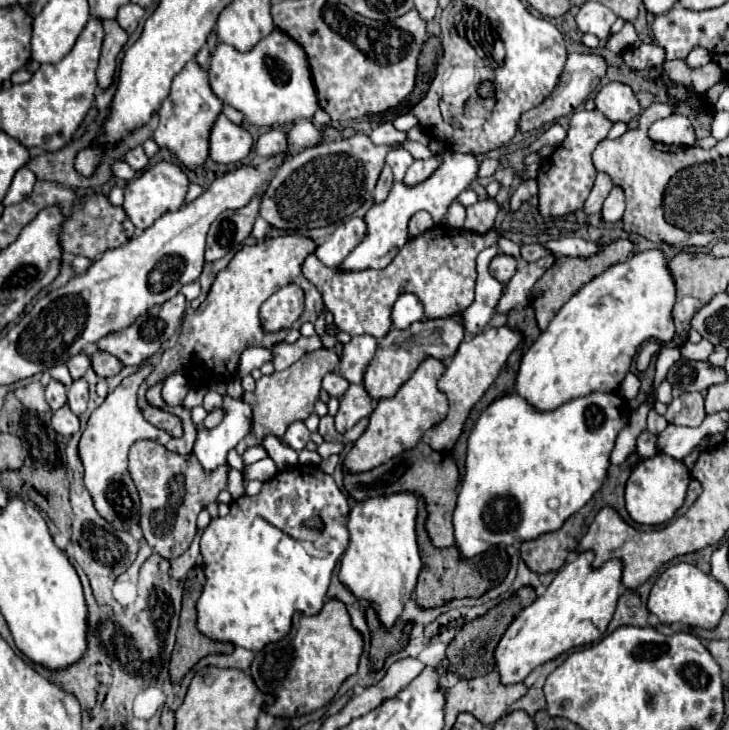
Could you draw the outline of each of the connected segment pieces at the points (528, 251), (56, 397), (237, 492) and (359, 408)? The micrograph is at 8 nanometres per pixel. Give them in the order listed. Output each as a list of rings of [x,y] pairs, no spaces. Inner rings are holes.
[[[534,243],[534,245],[522,245],[522,259],[524,261],[538,261],[546,255],[552,255],[552,251],[548,251],[546,247],[542,247],[542,243]]]
[[[50,381],[48,385],[46,385],[46,401],[48,401],[48,405],[56,411],[56,409],[60,409],[60,407],[64,407],[66,405],[66,387],[60,383],[60,381]]]
[[[232,469],[230,473],[228,473],[228,493],[232,495],[232,499],[238,499],[238,497],[242,497],[244,495],[244,477],[242,477],[242,473],[240,471],[236,471],[236,469]]]
[[[350,385],[350,389],[344,393],[340,401],[340,409],[336,413],[336,431],[346,433],[352,429],[362,417],[368,417],[372,413],[372,399],[368,397],[366,389],[360,385]]]

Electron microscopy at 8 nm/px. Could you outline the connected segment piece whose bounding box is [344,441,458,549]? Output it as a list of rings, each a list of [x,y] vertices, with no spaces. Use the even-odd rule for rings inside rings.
[[[418,443],[414,449],[404,451],[400,457],[388,461],[366,473],[344,473],[344,491],[354,501],[364,501],[368,497],[378,495],[392,495],[410,491],[420,495],[426,503],[426,531],[430,543],[434,547],[452,547],[454,545],[454,531],[452,531],[452,511],[456,507],[456,489],[458,489],[458,467],[450,453],[432,451],[426,443]]]

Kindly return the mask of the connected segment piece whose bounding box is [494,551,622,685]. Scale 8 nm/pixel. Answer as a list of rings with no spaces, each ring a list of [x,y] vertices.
[[[592,551],[576,555],[558,571],[546,593],[520,611],[520,615],[510,623],[494,651],[502,685],[520,683],[538,665],[544,665],[574,647],[594,643],[602,637],[620,595],[622,563],[614,559],[604,563],[600,569],[594,569],[592,559]]]

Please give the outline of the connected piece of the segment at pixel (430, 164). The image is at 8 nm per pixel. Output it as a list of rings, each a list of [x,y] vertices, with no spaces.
[[[430,157],[430,159],[426,159],[426,161],[414,161],[412,167],[408,169],[406,177],[404,177],[404,185],[414,187],[414,185],[426,181],[426,179],[438,169],[438,165],[440,165],[440,163],[438,163],[436,157]]]

